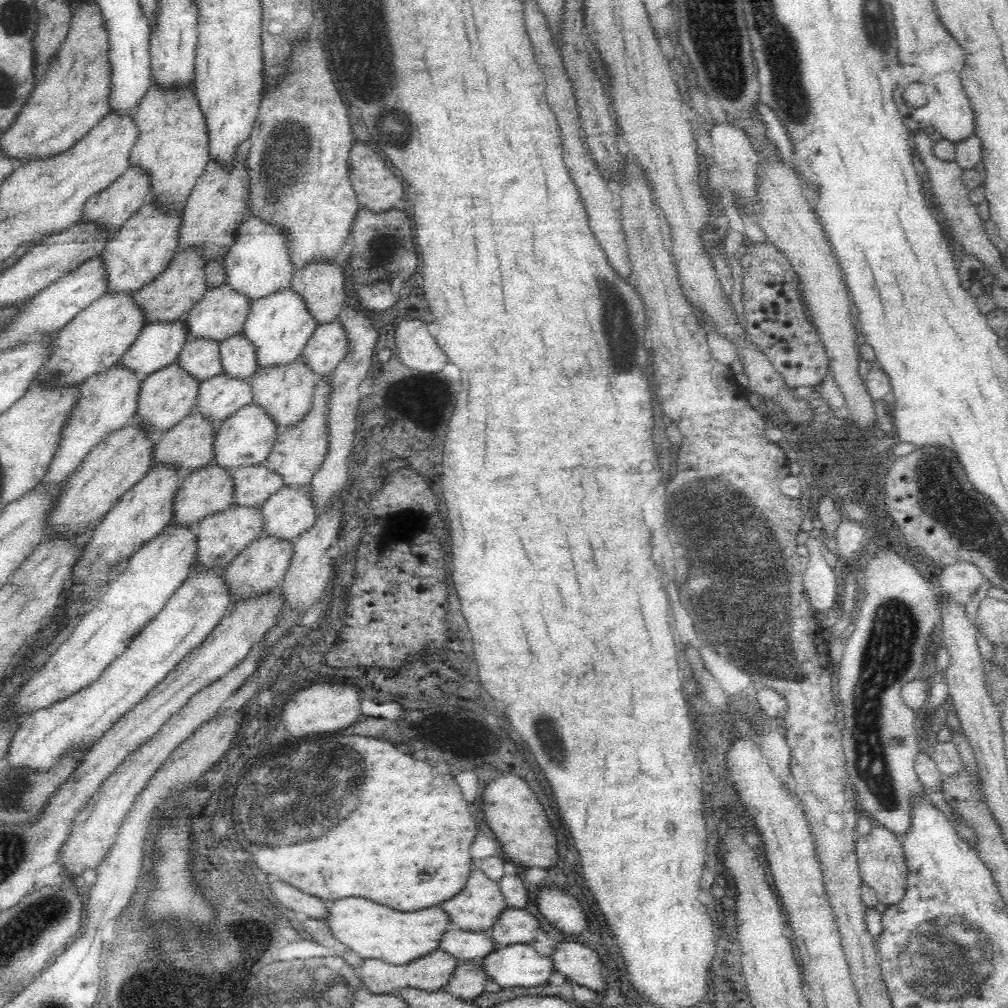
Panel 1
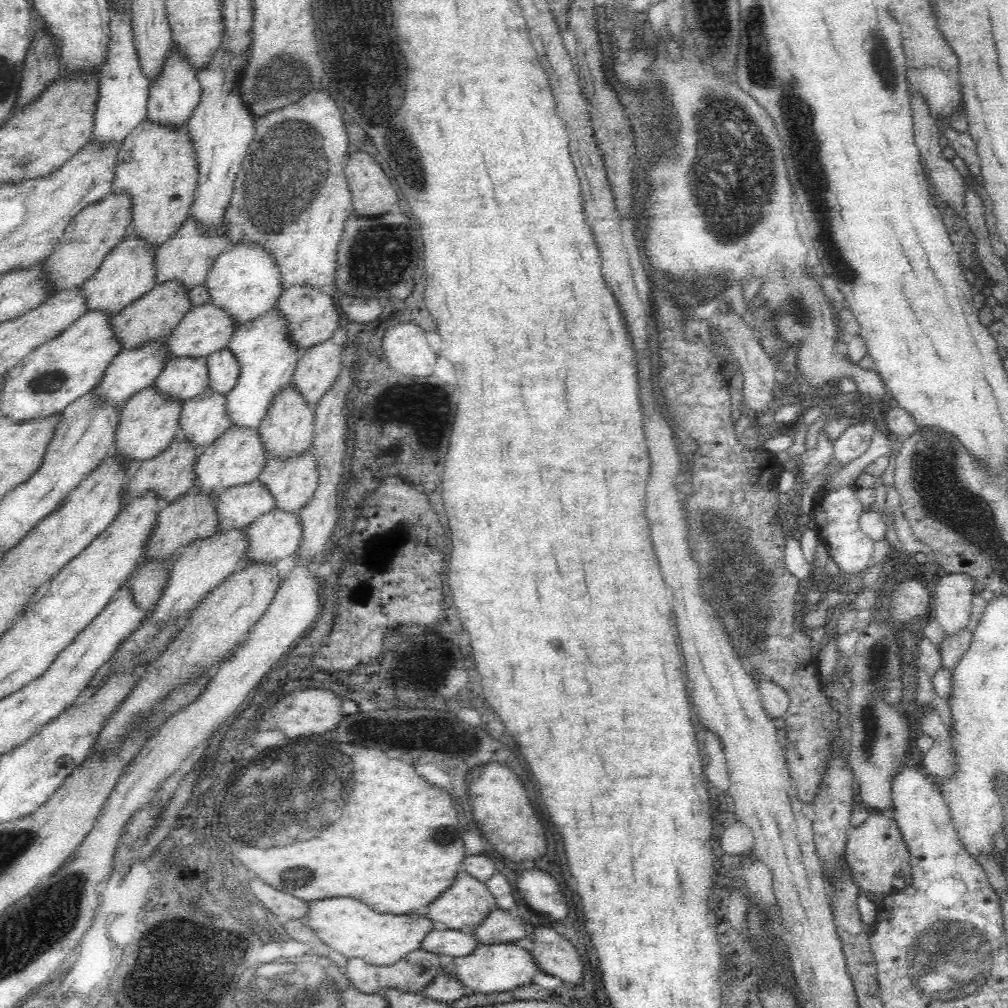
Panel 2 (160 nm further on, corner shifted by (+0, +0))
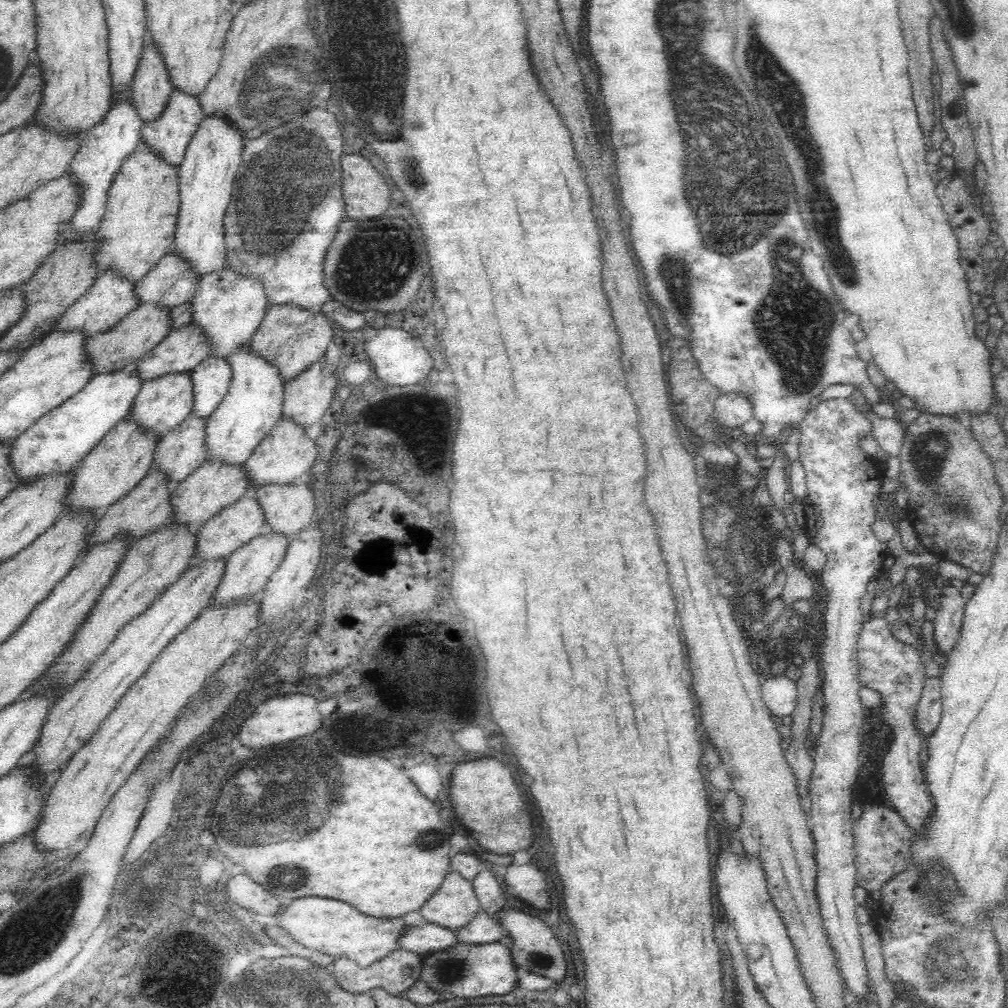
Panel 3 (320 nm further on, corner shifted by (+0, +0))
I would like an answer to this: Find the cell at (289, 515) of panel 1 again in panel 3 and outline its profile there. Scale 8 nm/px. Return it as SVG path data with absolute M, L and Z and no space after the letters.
M266 530L260 536L247 542L242 548L232 553L224 564L224 574L220 578L220 584L216 586L216 592L211 596L208 609L212 607L229 607L242 601L252 600L260 594L267 585L271 574L284 560L285 552L289 546L288 539L282 533Z

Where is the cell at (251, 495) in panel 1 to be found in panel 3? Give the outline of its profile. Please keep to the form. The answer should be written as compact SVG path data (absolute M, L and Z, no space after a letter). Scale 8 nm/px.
M254 495L241 497L239 501L227 506L226 509L221 510L218 515L195 530L196 552L192 554L192 563L189 566L193 567L199 562L212 559L224 559L226 562L232 553L265 531L264 513L262 513L260 503Z

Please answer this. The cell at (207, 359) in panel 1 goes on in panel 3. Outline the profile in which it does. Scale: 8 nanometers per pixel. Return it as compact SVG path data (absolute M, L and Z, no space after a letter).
M190 372L170 373L163 377L146 381L140 386L138 394L132 398L132 404L128 406L126 421L136 421L136 425L151 434L156 442L162 440L166 434L170 434L192 410L192 381Z

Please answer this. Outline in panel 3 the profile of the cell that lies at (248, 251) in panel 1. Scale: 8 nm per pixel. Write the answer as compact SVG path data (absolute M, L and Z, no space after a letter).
M228 267L208 273L199 279L199 286L192 304L190 324L200 327L208 341L209 358L227 361L232 353L247 345L256 328L260 326L269 308L264 285L256 279L244 277Z

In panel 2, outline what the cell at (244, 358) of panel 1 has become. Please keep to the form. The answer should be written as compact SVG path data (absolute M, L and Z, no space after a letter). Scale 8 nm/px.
M228 349L217 350L215 353L209 354L206 369L208 369L206 389L220 394L226 394L232 390L240 376L238 362Z

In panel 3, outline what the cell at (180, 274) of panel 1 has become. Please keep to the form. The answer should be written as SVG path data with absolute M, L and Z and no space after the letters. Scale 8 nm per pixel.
M144 304L126 315L124 320L114 328L88 337L84 341L84 353L89 354L89 364L92 364L92 377L111 373L124 368L130 368L143 354L152 350L162 342L170 330L170 310L161 306Z

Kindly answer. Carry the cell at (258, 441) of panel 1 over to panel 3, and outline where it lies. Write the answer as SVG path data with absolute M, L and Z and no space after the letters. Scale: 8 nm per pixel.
M204 461L189 477L174 486L170 495L172 518L170 525L188 525L197 529L206 524L241 497L248 495L248 475L244 475L244 465L224 465L222 461Z

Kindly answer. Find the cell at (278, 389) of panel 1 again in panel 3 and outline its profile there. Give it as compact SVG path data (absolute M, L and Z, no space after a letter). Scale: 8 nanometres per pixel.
M280 418L277 425L264 438L243 464L244 475L248 475L248 495L253 495L260 485L291 485L302 480L310 472L316 458L315 441L310 438L304 427L296 425L294 421Z

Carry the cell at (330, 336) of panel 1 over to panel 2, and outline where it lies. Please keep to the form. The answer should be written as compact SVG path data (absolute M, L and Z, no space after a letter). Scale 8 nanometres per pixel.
M331 338L302 352L302 356L296 364L291 384L312 411L315 412L321 398L339 377L340 371L344 367L344 355L344 347L336 345Z

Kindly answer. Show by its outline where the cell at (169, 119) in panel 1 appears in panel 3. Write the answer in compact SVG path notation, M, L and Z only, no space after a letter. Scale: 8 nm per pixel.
M140 141L137 149L132 153L116 172L108 198L104 216L94 230L96 246L92 250L92 263L96 263L96 273L101 275L106 271L116 271L124 275L130 283L136 284L146 277L156 263L168 253L172 253L172 238L178 214L178 171L176 167L162 161L156 153L152 153L146 143Z

